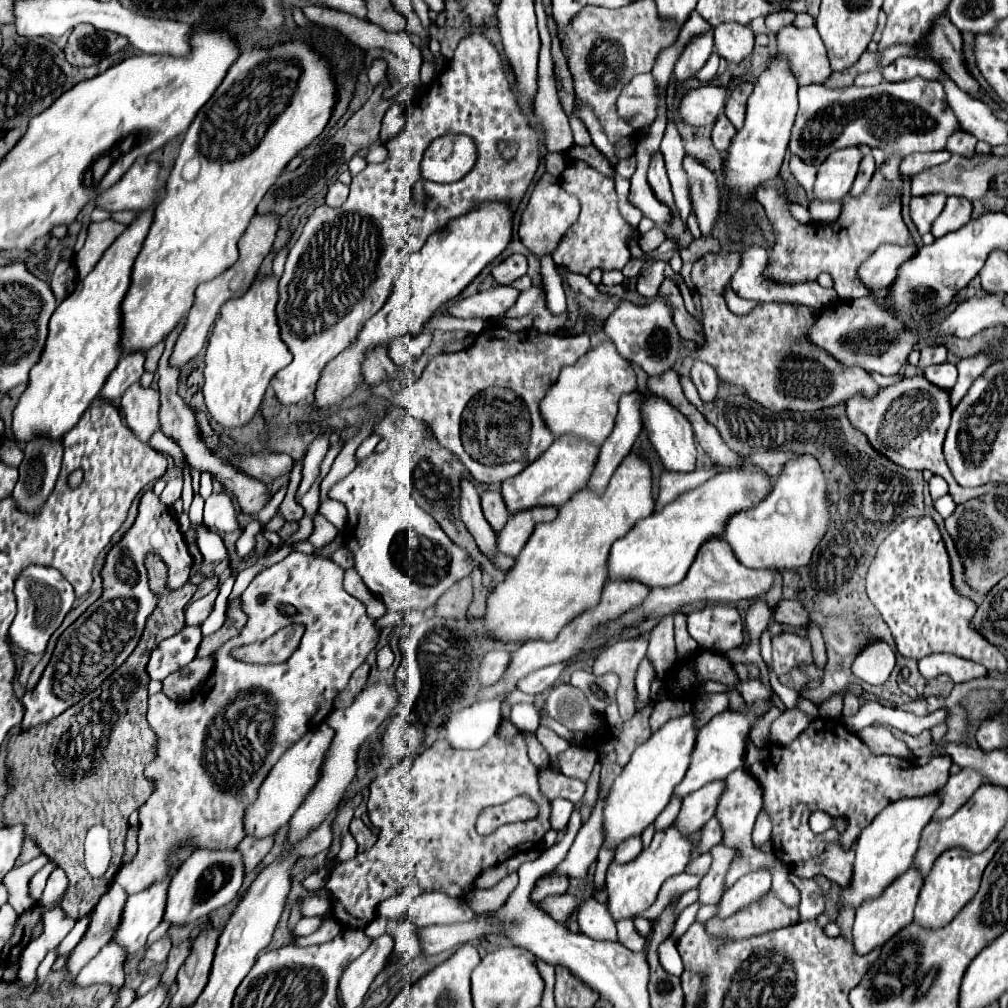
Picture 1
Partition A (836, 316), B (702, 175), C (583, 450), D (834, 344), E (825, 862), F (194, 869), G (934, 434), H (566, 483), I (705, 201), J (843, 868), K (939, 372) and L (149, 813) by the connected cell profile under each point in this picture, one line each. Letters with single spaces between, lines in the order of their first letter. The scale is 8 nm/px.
A D
B I
C H
E J
F
G
K
L

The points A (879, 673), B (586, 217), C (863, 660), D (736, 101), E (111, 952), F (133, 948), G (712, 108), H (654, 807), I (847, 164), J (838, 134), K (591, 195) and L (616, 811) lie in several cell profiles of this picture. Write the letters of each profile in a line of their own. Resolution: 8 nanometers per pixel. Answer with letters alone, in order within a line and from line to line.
A C
B K
D
E
F
G
H L
I
J

